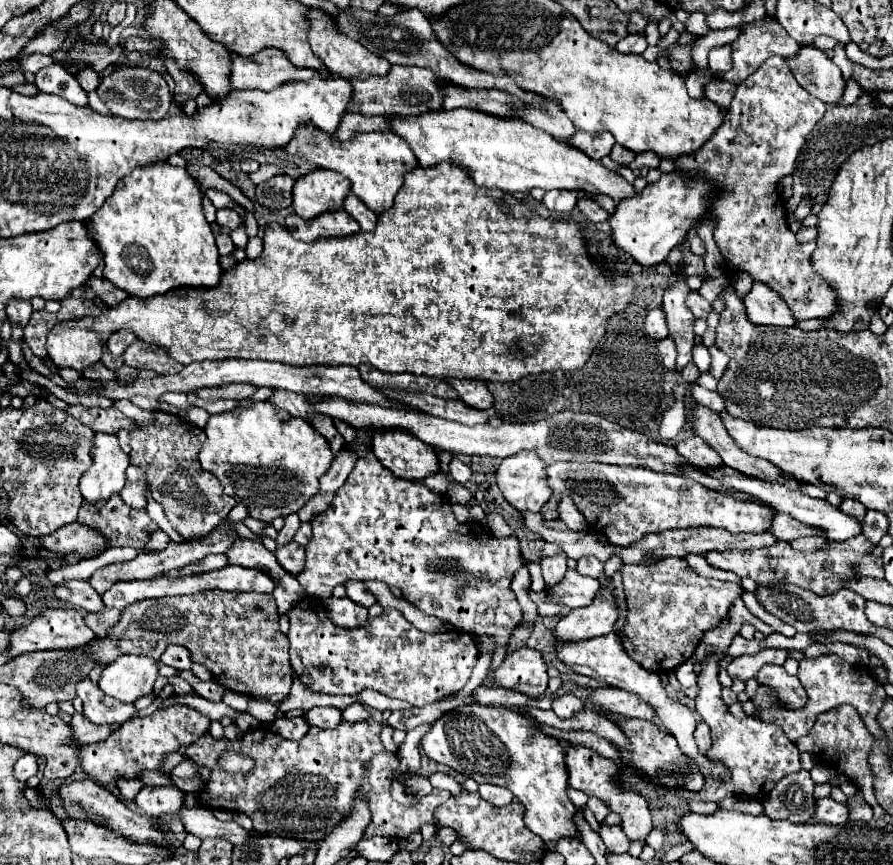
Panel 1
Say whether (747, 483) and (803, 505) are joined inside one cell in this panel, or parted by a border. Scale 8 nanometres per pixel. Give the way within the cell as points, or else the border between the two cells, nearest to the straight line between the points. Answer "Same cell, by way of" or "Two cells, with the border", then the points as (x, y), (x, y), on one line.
Same cell, by way of (798, 501)

